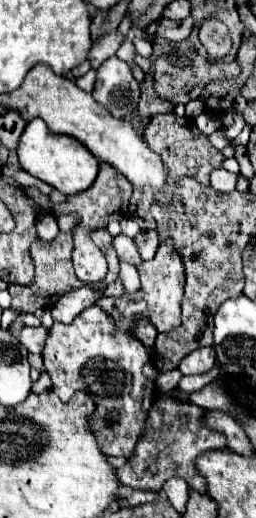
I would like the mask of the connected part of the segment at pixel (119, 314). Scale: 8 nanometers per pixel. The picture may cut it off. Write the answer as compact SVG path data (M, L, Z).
M162 242L156 256L152 260L140 264L140 280L142 280L140 290L134 294L128 294L128 298L126 296L100 298L96 304L114 318L118 330L132 332L130 322L134 324L140 318L148 318L150 324L158 332L168 332L168 330L176 328L180 324L180 302L182 302L182 294L184 294L184 266L170 242Z

